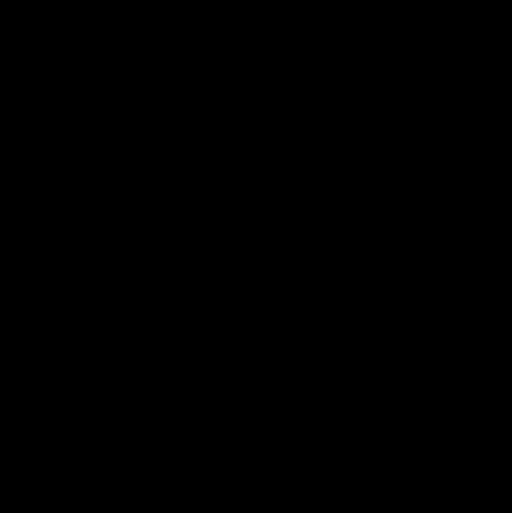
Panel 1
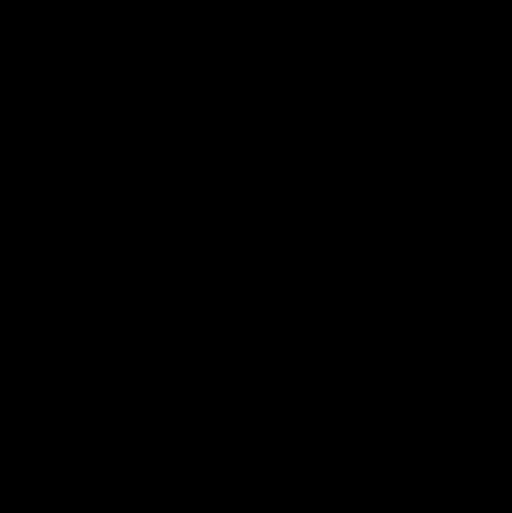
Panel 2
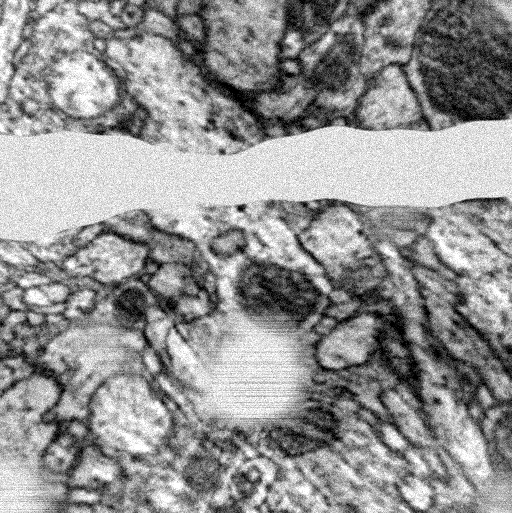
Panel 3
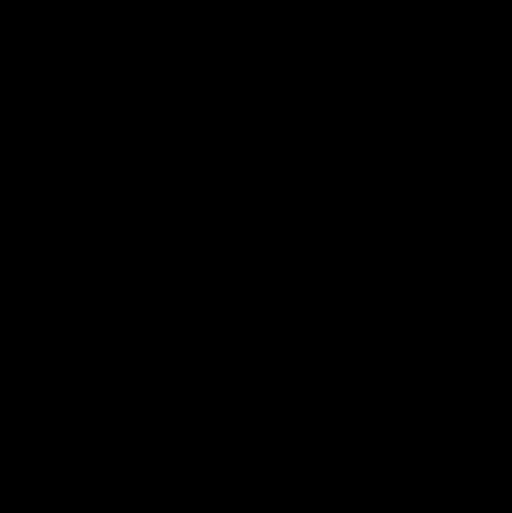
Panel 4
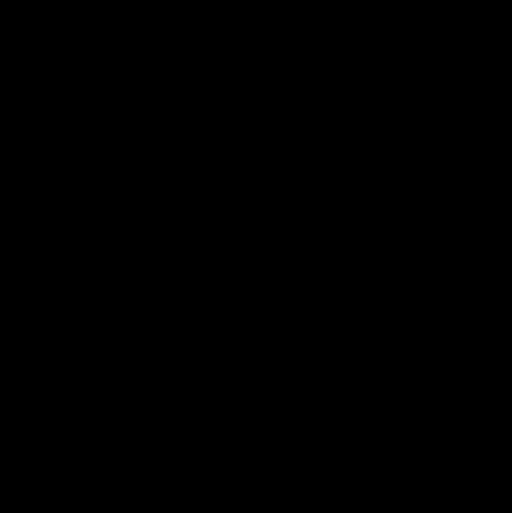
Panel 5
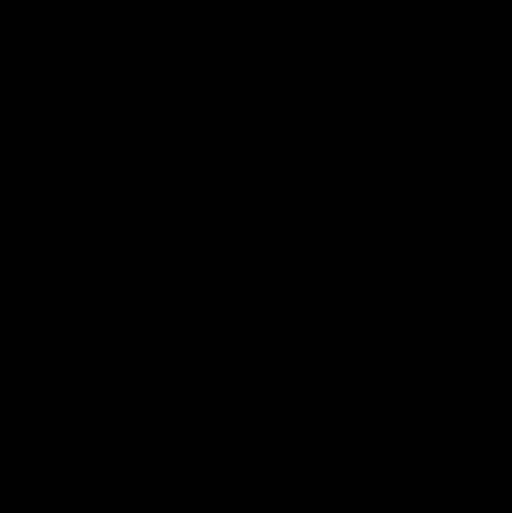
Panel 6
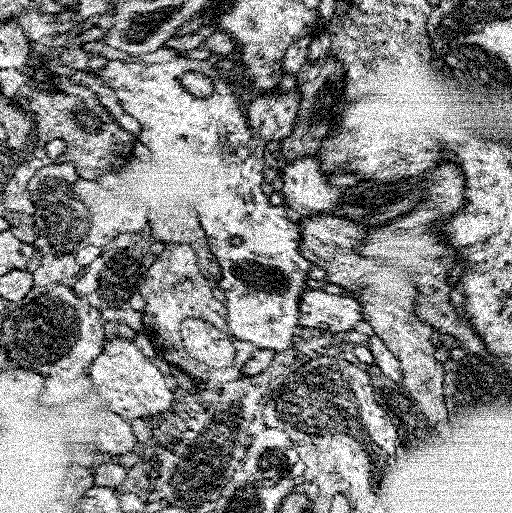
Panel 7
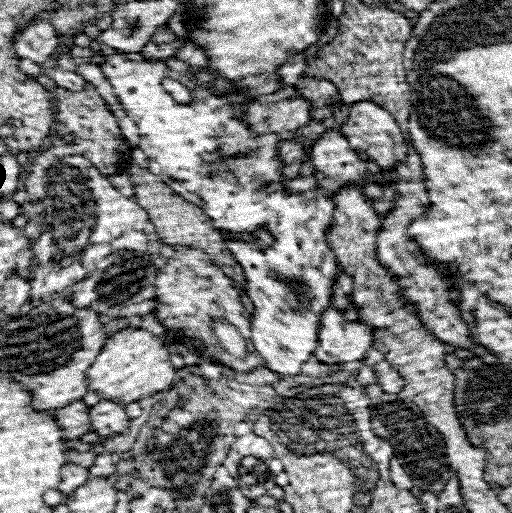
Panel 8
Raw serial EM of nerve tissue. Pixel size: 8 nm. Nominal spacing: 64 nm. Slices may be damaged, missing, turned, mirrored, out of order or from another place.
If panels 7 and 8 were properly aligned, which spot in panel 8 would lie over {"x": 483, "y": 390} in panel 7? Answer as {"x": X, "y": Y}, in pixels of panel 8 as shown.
{"x": 494, "y": 393}

